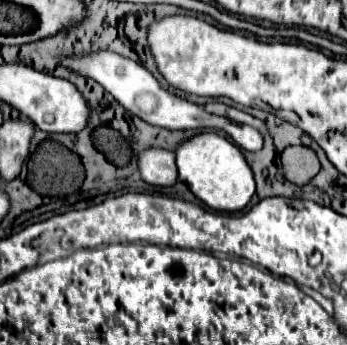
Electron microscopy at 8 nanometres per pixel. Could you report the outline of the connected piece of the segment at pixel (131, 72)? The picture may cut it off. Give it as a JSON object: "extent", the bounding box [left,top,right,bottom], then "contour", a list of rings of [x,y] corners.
{"extent":[60,50,262,152],"contour":[[[98,50],[98,52],[90,52],[90,54],[72,54],[72,56],[66,56],[60,60],[62,66],[66,66],[68,70],[80,74],[80,76],[86,76],[86,78],[92,78],[96,80],[106,92],[110,92],[128,112],[140,116],[144,122],[152,124],[152,126],[160,126],[160,128],[168,128],[168,130],[202,130],[202,128],[208,128],[208,130],[222,130],[226,132],[228,136],[232,136],[234,144],[238,144],[238,148],[242,150],[250,150],[250,152],[256,152],[262,148],[262,134],[258,128],[252,128],[252,126],[246,126],[246,124],[238,124],[238,122],[232,122],[224,116],[214,116],[214,114],[208,114],[202,106],[198,104],[192,104],[176,94],[170,94],[168,90],[164,90],[158,80],[136,60],[130,60],[126,56],[120,56],[112,50]]]}

